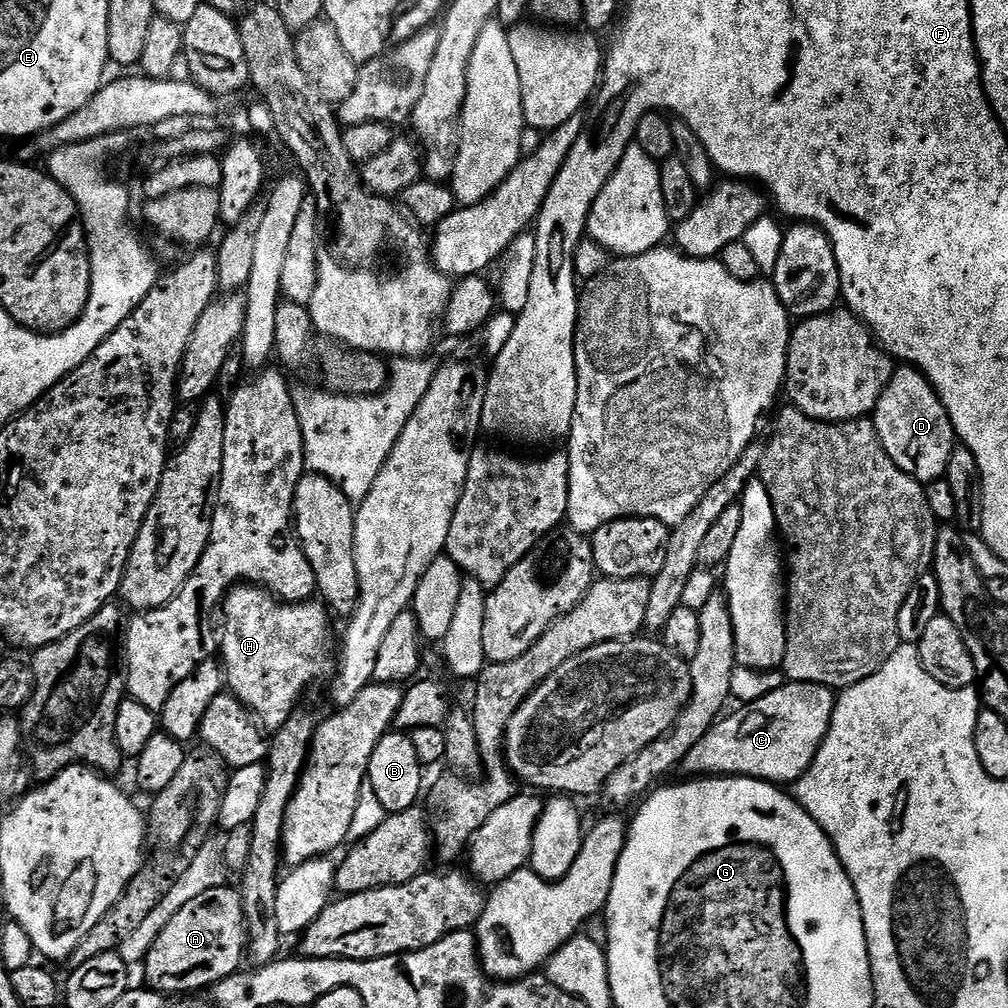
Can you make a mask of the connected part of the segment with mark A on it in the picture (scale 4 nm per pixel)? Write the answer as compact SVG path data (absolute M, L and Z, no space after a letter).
M232 886L206 890L204 894L198 895L198 898L193 898L186 903L186 906L182 906L170 922L166 923L165 929L158 934L154 944L150 946L142 963L144 976L148 979L147 987L161 994L169 994L168 992L196 994L199 993L196 992L199 988L211 989L212 985L222 978L241 971L246 960L247 943L248 935L244 929L244 915L239 891Z

